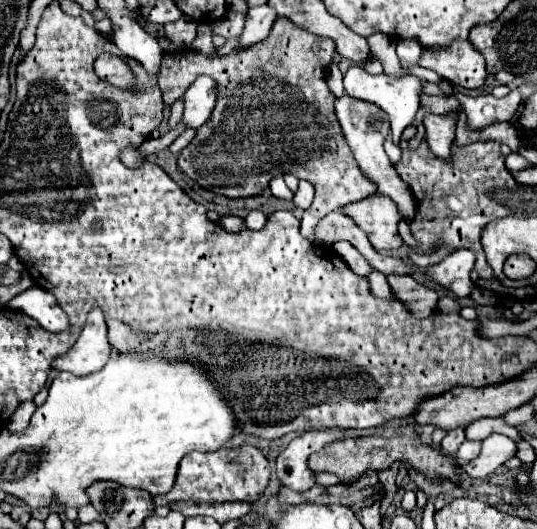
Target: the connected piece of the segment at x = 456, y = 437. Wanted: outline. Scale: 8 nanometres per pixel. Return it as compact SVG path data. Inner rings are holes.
M454 428L454 430L450 430L450 432L444 436L444 440L440 442L442 452L454 456L454 454L458 452L460 444L464 442L464 438L466 438L466 436L464 436L464 428Z

